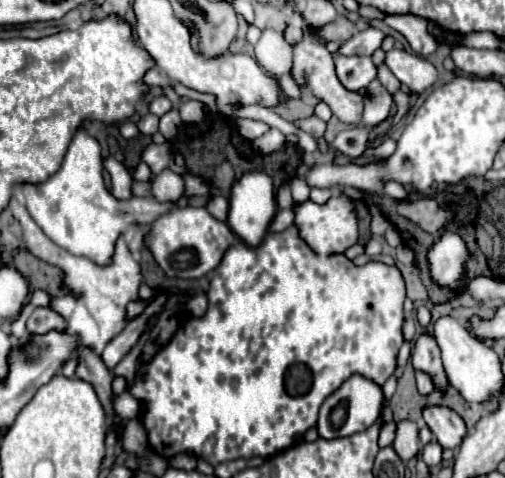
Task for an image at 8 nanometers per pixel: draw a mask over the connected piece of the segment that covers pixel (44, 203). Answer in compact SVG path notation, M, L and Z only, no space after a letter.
M80 126L74 134L64 162L56 174L40 184L20 184L20 188L26 198L30 216L44 230L44 234L68 252L86 256L96 264L110 262L114 242L128 226L152 224L154 220L158 220L158 216L164 216L166 212L170 212L170 208L176 206L176 202L158 202L154 200L154 196L134 196L126 202L116 200L104 186L100 144L86 132L84 126Z

